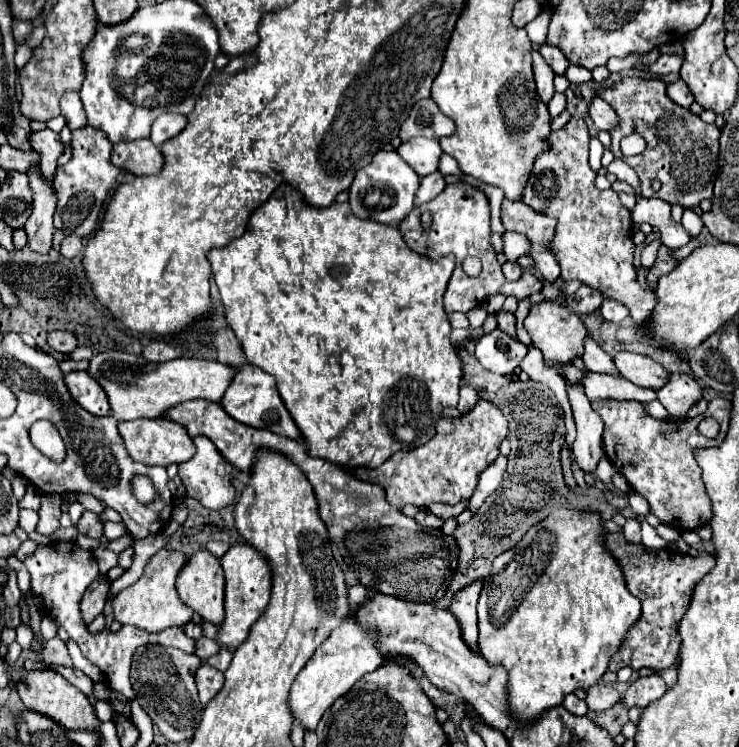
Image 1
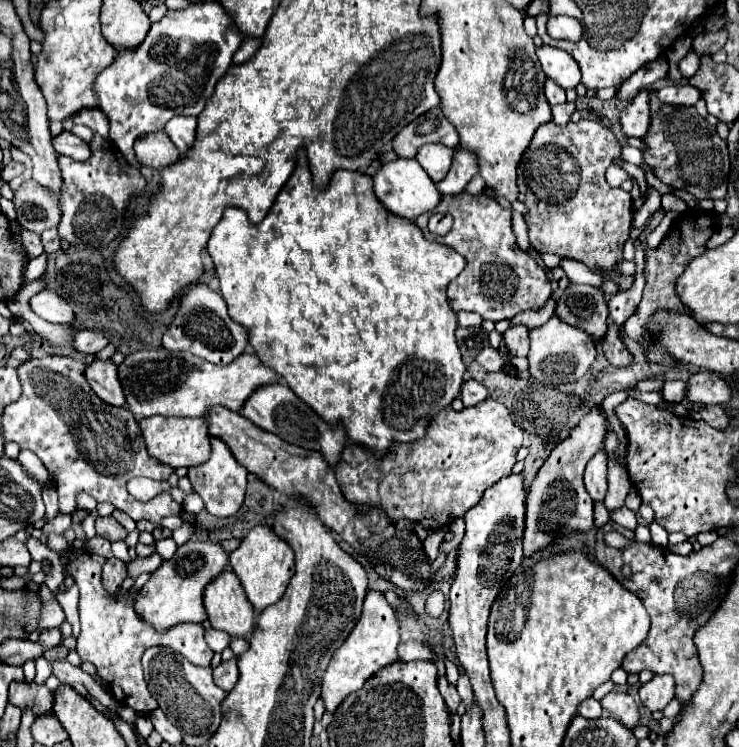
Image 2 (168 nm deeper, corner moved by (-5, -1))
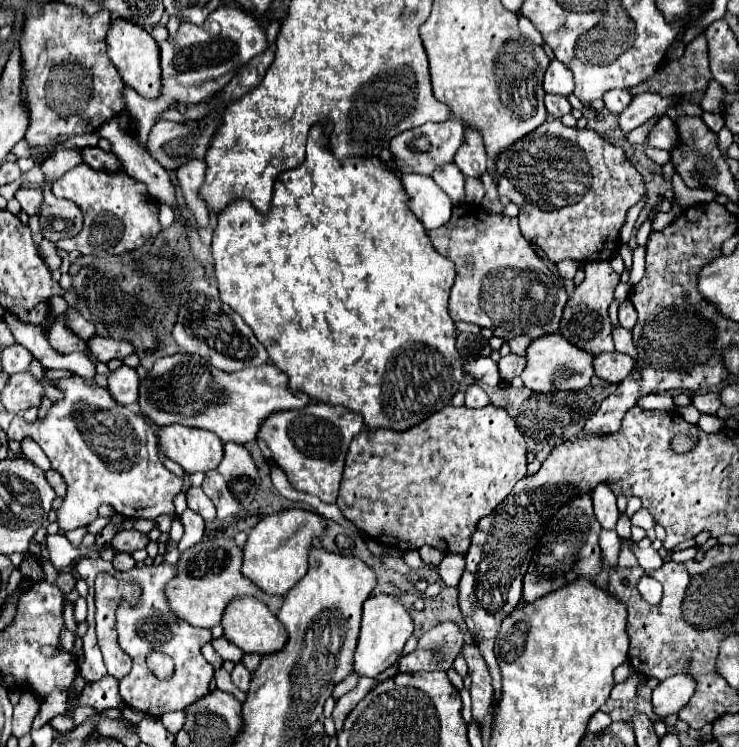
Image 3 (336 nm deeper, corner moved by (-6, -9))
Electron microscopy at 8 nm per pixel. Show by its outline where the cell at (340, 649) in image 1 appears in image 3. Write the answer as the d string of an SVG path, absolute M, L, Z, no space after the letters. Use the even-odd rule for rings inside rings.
M387 594L369 596L363 606L363 622L361 622L361 634L353 656L353 672L359 676L375 678L385 668L397 662L407 638L413 634L413 622L409 616L409 610L405 610L395 598Z

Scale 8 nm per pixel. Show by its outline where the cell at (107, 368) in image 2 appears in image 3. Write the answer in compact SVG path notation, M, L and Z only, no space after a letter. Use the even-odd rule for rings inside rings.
M119 366L107 376L107 390L115 398L115 402L123 406L137 402L137 392L139 392L137 372L129 366Z

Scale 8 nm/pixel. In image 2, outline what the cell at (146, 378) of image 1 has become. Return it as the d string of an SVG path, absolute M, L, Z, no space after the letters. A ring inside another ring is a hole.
M166 348L140 350L140 352L134 352L134 354L126 356L126 360L118 366L118 376L120 376L120 382L122 382L124 392L126 392L128 408L138 420L150 418L150 416L156 416L156 414L202 418L202 416L208 414L208 410L212 406L226 406L232 412L240 412L244 402L250 398L250 394L254 390L258 390L260 386L274 384L274 382L282 380L274 370L270 370L266 364L262 364L256 354L242 354L230 366L214 366L214 364L210 364L210 362L190 354L190 352L170 352Z

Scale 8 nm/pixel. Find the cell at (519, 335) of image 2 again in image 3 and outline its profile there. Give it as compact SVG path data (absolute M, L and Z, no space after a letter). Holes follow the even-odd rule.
M509 352L499 360L499 374L503 380L511 380L513 376L519 376L525 368L525 356L517 356Z

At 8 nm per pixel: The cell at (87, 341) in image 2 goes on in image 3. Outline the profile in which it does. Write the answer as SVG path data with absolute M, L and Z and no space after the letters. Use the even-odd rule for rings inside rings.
M95 336L91 340L87 340L87 346L91 350L91 354L99 360L99 362L109 362L113 358L123 360L125 356L133 354L133 346L125 340L113 340L113 338L101 338Z

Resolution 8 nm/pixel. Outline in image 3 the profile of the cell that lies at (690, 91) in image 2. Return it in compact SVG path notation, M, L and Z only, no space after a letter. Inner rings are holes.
M639 94L633 98L631 106L627 106L621 116L619 116L619 124L623 132L631 132L633 128L645 124L651 118L659 118L665 116L667 110L671 106L679 106L679 98L663 98L659 94Z

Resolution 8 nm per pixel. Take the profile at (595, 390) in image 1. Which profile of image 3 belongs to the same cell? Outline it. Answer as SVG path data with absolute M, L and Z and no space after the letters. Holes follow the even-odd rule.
M712 391L704 394L691 394L691 404L704 414L716 414L721 407L719 395Z

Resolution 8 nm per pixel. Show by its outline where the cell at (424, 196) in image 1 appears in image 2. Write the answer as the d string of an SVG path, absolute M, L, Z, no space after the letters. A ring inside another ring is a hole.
M460 146L454 148L454 158L452 158L452 168L448 176L438 182L438 188L442 194L460 194L464 192L464 186L480 172L478 170L478 158L470 150L462 150Z

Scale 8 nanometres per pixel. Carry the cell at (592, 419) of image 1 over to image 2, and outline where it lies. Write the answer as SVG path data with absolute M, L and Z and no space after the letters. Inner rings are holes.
M600 450L586 466L586 474L584 474L584 484L588 494L592 496L594 502L602 502L608 490L608 480L606 480L606 464L608 464L608 456L604 450Z

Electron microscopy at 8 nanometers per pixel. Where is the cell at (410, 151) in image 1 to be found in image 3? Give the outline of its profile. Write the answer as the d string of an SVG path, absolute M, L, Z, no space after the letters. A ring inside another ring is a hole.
M453 162L447 166L439 166L439 170L435 170L435 174L431 174L431 176L451 196L455 206L465 202L465 192L463 192L465 176L459 172L459 168Z

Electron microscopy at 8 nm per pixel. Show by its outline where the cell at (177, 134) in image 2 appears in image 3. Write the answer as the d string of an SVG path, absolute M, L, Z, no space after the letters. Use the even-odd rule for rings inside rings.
M191 158L191 162L183 164L181 168L177 168L177 180L179 186L183 190L183 196L189 204L189 208L193 210L193 216L197 220L199 226L207 226L209 224L209 210L203 204L203 200L199 198L199 186L203 184L203 174L205 174L205 162Z

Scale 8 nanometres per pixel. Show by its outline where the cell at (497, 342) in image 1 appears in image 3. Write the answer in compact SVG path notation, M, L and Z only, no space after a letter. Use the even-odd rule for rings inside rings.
M489 356L487 358L477 358L477 360L471 360L467 366L465 366L465 372L475 378L475 380L481 380L489 386L497 386L501 382L499 378L499 370L497 370L497 362L493 362Z

